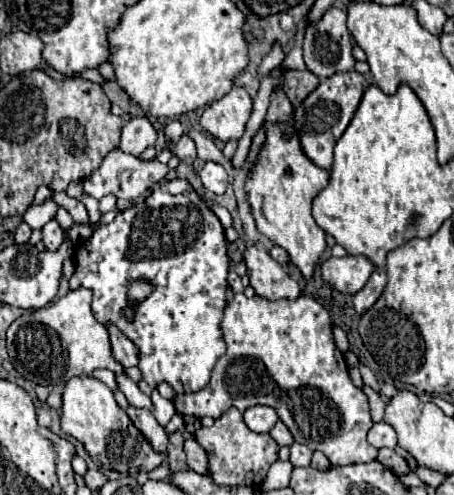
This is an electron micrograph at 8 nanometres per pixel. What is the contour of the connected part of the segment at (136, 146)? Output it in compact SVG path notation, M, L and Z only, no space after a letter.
M135 117L123 127L119 149L131 155L141 155L149 145L155 145L157 129L145 117Z

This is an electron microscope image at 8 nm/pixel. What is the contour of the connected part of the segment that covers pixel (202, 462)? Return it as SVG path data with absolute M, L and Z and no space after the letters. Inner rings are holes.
M185 439L185 453L187 453L187 465L195 473L207 473L209 471L209 459L205 449L195 439Z

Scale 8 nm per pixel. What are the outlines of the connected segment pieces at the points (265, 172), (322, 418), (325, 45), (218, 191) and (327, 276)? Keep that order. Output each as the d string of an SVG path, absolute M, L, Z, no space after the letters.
M273 125L267 131L267 143L263 145L255 167L249 173L245 191L257 229L275 245L289 253L289 261L303 273L305 279L313 279L315 263L325 251L325 231L315 223L311 215L311 203L319 191L329 183L329 173L313 165L297 141L293 125Z
M235 293L233 301L225 307L225 317L221 323L227 351L217 361L211 375L211 383L205 389L175 397L173 403L179 413L175 413L167 423L167 435L183 427L183 415L219 419L229 407L245 411L255 405L269 405L289 427L295 441L305 443L313 451L323 451L331 465L367 463L377 459L377 449L367 443L367 431L373 425L369 415L369 399L361 389L357 389L349 381L349 369L343 353L333 345L331 327L333 323L329 313L311 297L303 295L295 301L281 299L277 303L271 303L257 295L249 299L243 293Z
M331 7L323 13L323 17L319 21L315 21L307 27L305 43L303 43L303 59L305 59L307 69L311 73L315 73L319 79L331 77L333 73L343 73L343 71L353 69L355 59L351 55L351 35L347 31L343 11L339 11L337 7Z
M207 161L199 175L201 175L201 181L203 181L207 191L211 191L215 195L223 195L225 193L227 185L229 185L229 177L227 177L227 171L225 171L223 165Z
M365 255L331 257L321 267L323 279L341 293L357 293L375 271L375 265Z

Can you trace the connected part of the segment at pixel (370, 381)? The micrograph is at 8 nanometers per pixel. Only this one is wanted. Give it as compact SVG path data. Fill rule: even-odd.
M359 363L358 368L360 370L363 382L370 386L375 392L380 393L378 380L374 373L363 363Z

